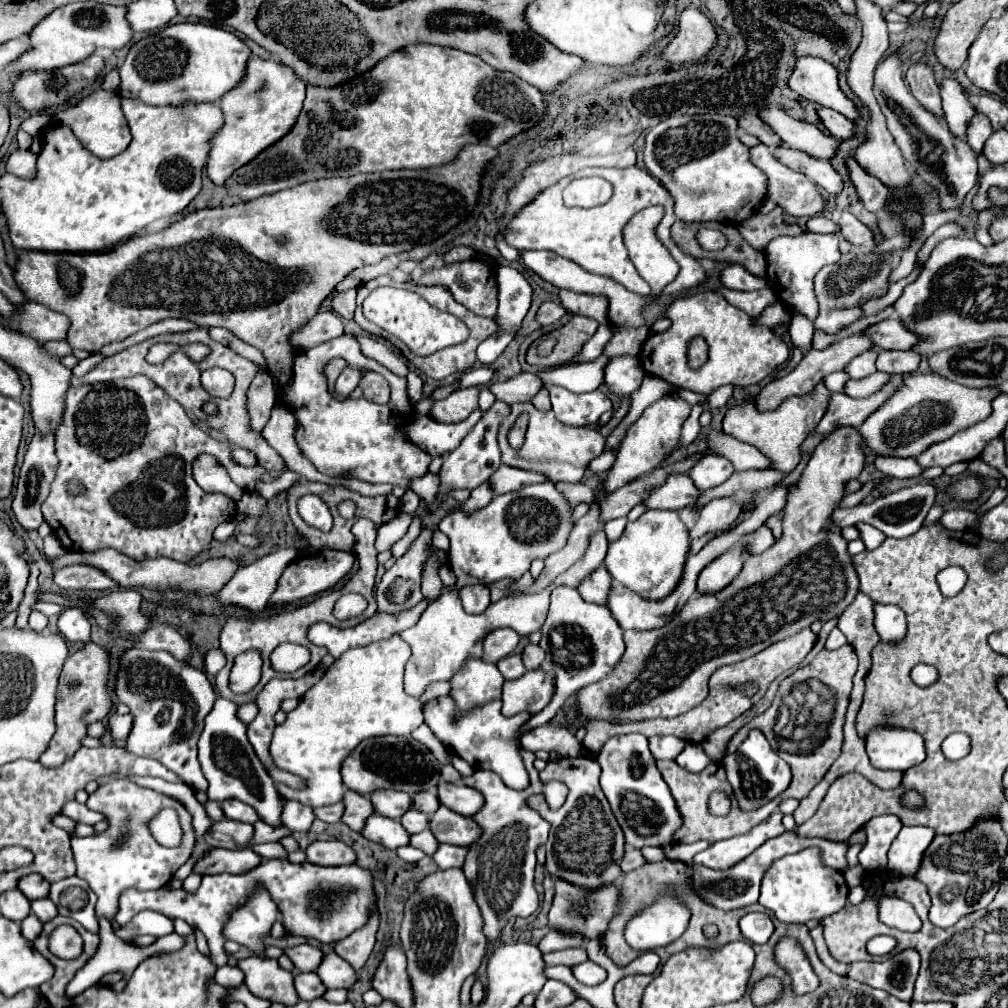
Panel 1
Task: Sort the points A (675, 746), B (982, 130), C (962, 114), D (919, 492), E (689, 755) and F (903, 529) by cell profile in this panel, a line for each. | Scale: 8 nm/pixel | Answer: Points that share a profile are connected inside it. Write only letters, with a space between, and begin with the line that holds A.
A
B
C
D F
E

